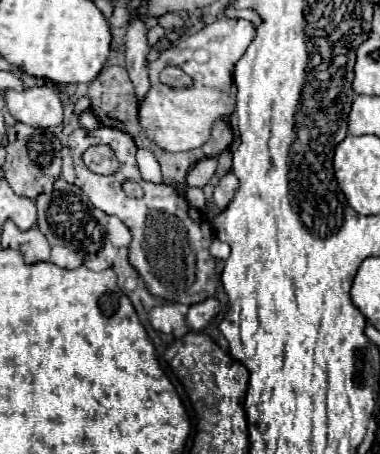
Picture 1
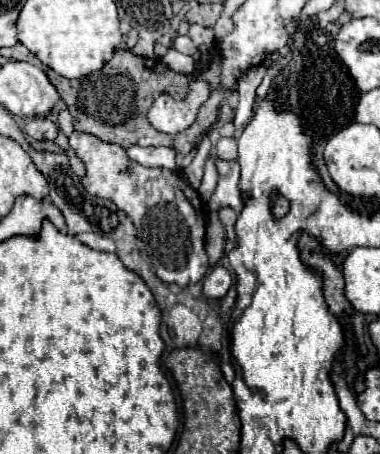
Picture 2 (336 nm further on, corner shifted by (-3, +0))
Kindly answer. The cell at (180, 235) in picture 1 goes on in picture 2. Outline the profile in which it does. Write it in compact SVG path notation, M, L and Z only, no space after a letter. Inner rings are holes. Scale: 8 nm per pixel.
M73 132L69 146L85 164L85 176L81 184L97 198L107 198L125 212L135 228L137 238L145 244L145 254L155 274L165 284L179 284L187 288L205 278L209 270L205 252L205 228L207 210L199 194L173 170L145 168L125 154L125 148L97 140L93 134Z

